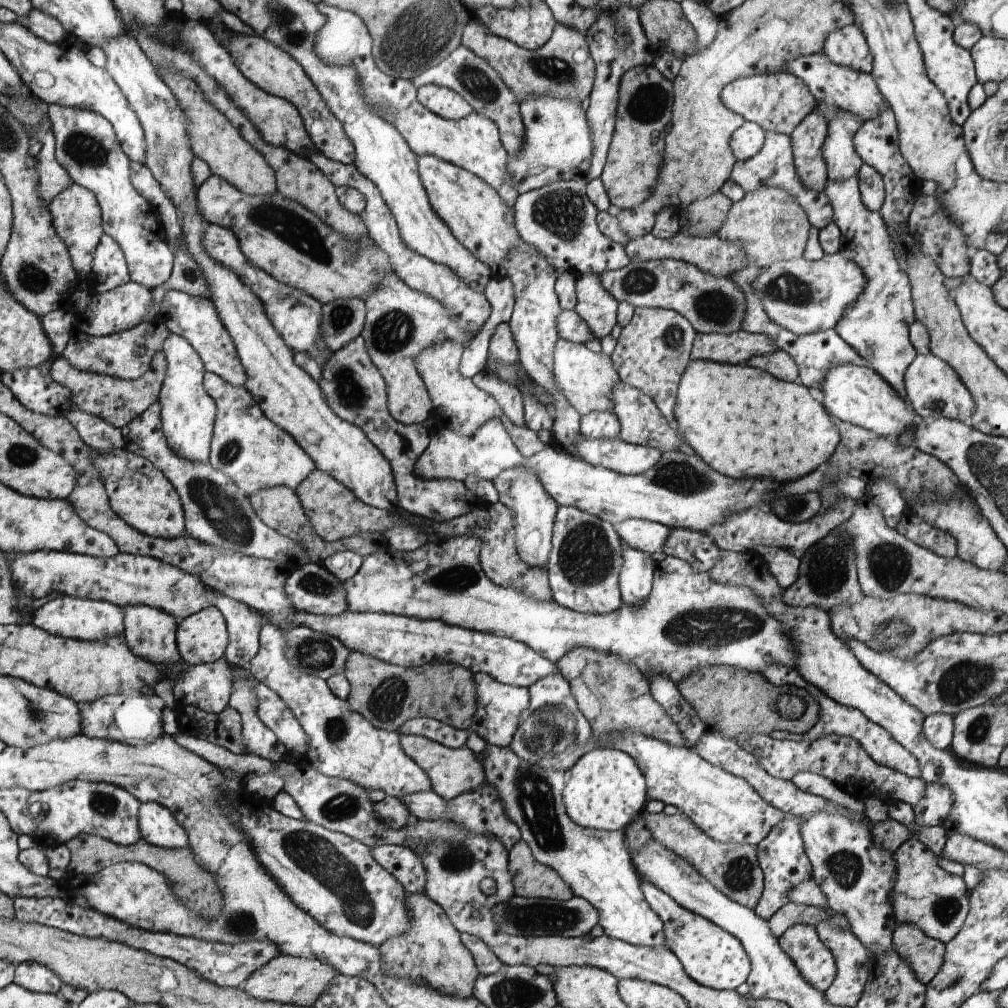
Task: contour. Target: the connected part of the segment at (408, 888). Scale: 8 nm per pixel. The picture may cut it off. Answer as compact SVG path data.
M378 845L370 848L374 860L378 861L388 872L397 877L398 882L408 894L424 893L426 886L426 869L422 859L405 846Z

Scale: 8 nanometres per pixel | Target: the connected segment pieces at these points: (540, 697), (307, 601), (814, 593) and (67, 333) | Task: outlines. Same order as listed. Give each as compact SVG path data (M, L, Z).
M554 674L530 686L531 703L522 712L518 731L509 747L524 761L540 763L545 767L556 767L566 770L582 754L585 744L589 742L593 730L590 730L589 719L578 710L574 700L572 685L565 676Z
M316 562L294 571L285 590L298 611L334 616L348 608L344 584Z
M834 531L827 534L802 556L798 580L783 589L784 604L794 608L822 607L829 612L837 604L850 606L862 602L865 594L858 580L856 562L857 552L853 547L853 539L846 532Z
M58 309L40 319L45 334L52 343L52 358L48 360L52 364L58 357L63 356L65 346L74 332L76 317L73 313Z

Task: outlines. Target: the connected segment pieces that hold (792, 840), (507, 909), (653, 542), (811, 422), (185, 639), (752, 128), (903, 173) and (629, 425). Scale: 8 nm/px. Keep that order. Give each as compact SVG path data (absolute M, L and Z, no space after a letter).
M786 814L777 826L769 832L757 846L757 859L764 872L764 894L754 911L765 921L769 921L786 903L790 902L790 892L802 881L812 879L813 868L806 856L801 837L801 818Z
M517 894L510 897L509 901L498 903L493 908L493 916L497 920L498 928L506 934L512 935L516 932L521 936L548 936L558 935L563 937L581 937L588 935L590 930L600 923L600 916L597 908L590 904L589 900L574 896L567 901L548 899L538 900L538 897L518 898Z
M628 519L615 526L621 540L627 546L653 555L663 552L672 529L666 525L644 519Z
M692 360L682 375L677 400L674 418L681 436L706 464L734 480L759 478L782 486L814 472L820 464L828 463L840 442L835 420L824 405L810 395L809 388L800 382L780 380L773 373L750 365Z
M210 606L181 620L177 645L187 666L208 664L224 657L229 630L221 609Z
M746 121L734 132L729 142L737 161L752 159L765 146L768 132L756 122Z
M887 101L884 102L882 112L878 112L878 116L863 121L861 128L854 136L853 144L863 164L872 166L882 176L885 200L879 214L884 223L893 228L896 228L898 224L907 224L914 200L920 195L921 184L900 153L898 124Z
M618 380L616 388L612 392L612 400L614 401L614 413L621 423L620 437L626 443L650 446L652 448L658 448L659 452L673 452L674 450L680 451L680 440L678 440L678 432L670 426L670 422L666 420L665 416L662 416L661 409L654 402L650 395L644 394L642 390Z

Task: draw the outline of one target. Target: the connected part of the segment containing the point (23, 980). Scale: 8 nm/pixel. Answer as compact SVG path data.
M24 962L16 966L14 984L40 994L59 994L64 986L60 978L38 962Z

